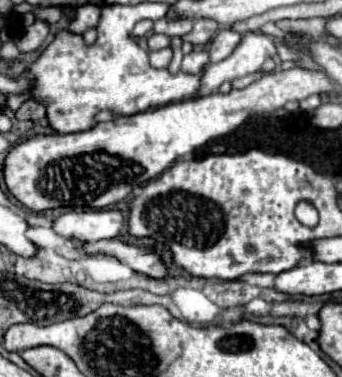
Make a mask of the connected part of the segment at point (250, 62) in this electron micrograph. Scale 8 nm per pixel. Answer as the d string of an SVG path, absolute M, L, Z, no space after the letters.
M246 32L240 40L240 46L222 62L208 64L204 68L204 78L200 80L200 90L196 98L208 96L218 90L220 84L232 82L246 74L254 74L262 68L266 58L276 56L274 38L258 32Z

